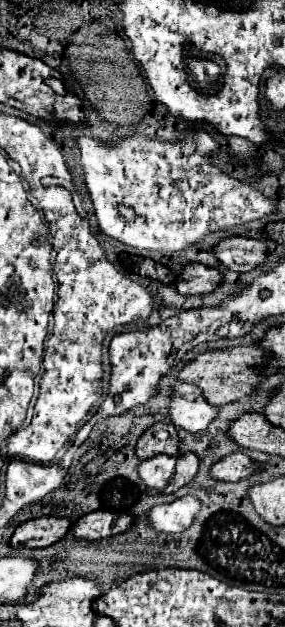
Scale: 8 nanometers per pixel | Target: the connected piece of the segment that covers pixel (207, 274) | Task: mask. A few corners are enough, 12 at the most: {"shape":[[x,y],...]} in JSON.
{"shape":[[187,264],[175,280],[181,294],[211,294],[223,274],[203,264]]}

